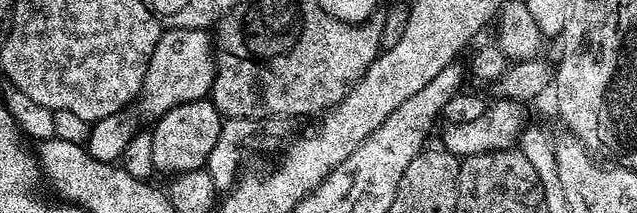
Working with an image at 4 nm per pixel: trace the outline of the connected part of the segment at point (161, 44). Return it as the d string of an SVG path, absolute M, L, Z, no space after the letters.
M166 28L155 43L155 51L151 51L145 82L141 85L141 92L137 94L135 110L137 109L138 114L133 113L134 111L122 111L92 122L90 129L93 130L89 133L89 141L87 140L90 155L100 161L120 162L125 148L132 143L133 136L141 125L141 117L146 117L149 123L153 123L158 117L183 103L208 98L216 70L215 41L210 30Z

